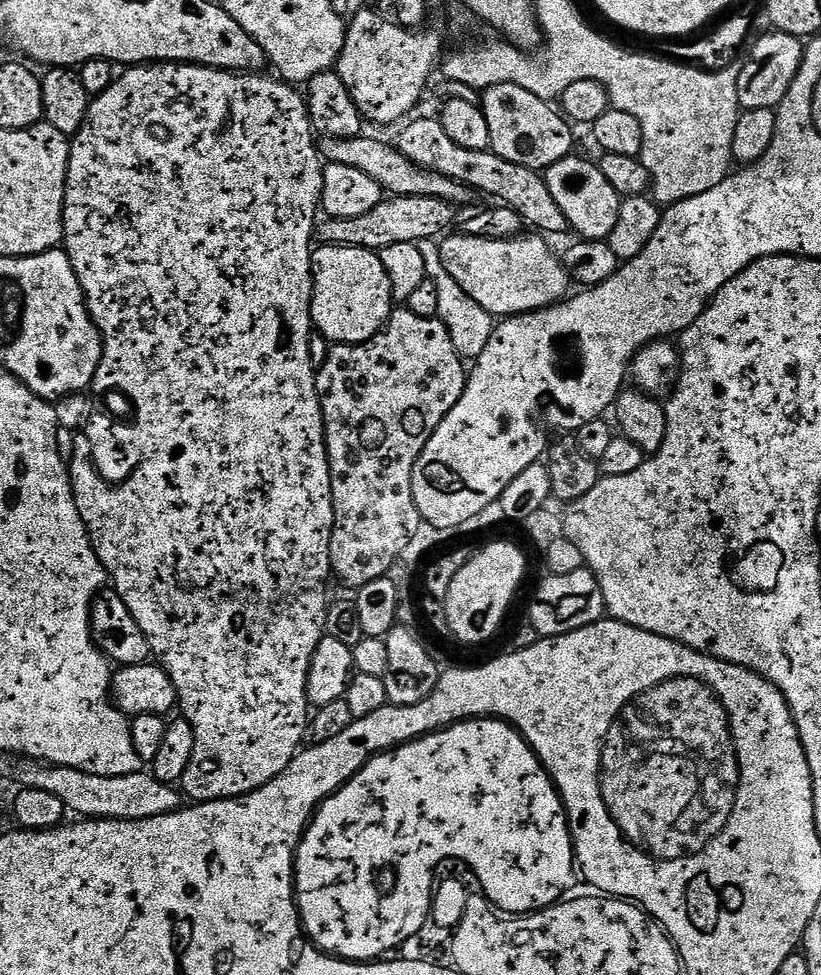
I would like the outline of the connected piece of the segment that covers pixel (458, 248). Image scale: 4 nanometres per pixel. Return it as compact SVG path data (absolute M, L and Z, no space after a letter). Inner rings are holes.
M448 234L439 241L442 265L449 271L450 277L475 302L485 308L494 318L521 316L526 312L536 312L539 308L551 308L569 295L570 277L561 257L556 256L543 244L541 237L536 234L515 235L506 240L487 240L484 237Z

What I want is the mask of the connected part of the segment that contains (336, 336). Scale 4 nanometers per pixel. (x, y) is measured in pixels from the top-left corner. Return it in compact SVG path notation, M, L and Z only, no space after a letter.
M326 244L312 254L312 323L332 344L365 344L384 331L394 311L391 284L379 252Z

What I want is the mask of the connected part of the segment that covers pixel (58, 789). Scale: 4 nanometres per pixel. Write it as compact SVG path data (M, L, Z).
M27 758L21 759L19 764L21 785L24 788L46 790L46 794L54 794L54 798L58 798L58 802L62 802L69 813L77 812L80 815L77 817L80 818L145 820L158 818L162 814L179 812L182 807L181 793L173 785L163 784L148 770L121 776L99 776L57 764L45 766L39 760Z

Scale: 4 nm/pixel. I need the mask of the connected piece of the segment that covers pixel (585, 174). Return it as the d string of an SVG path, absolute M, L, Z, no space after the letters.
M571 154L544 169L542 175L550 198L554 198L554 202L558 202L558 210L566 214L569 229L573 233L576 231L580 240L607 240L617 225L622 198L614 186L606 182L599 163L592 161L591 164L577 154Z

